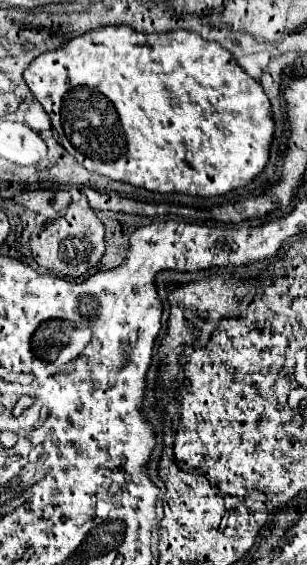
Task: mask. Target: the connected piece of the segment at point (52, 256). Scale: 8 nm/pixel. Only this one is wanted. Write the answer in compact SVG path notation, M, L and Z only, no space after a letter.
M81 196L81 200L73 202L59 220L51 222L49 226L45 226L39 232L39 236L31 238L33 258L41 268L57 274L59 278L75 280L75 278L87 274L89 270L93 270L99 264L99 260L105 252L103 230L105 230L103 222L91 210L87 198Z

